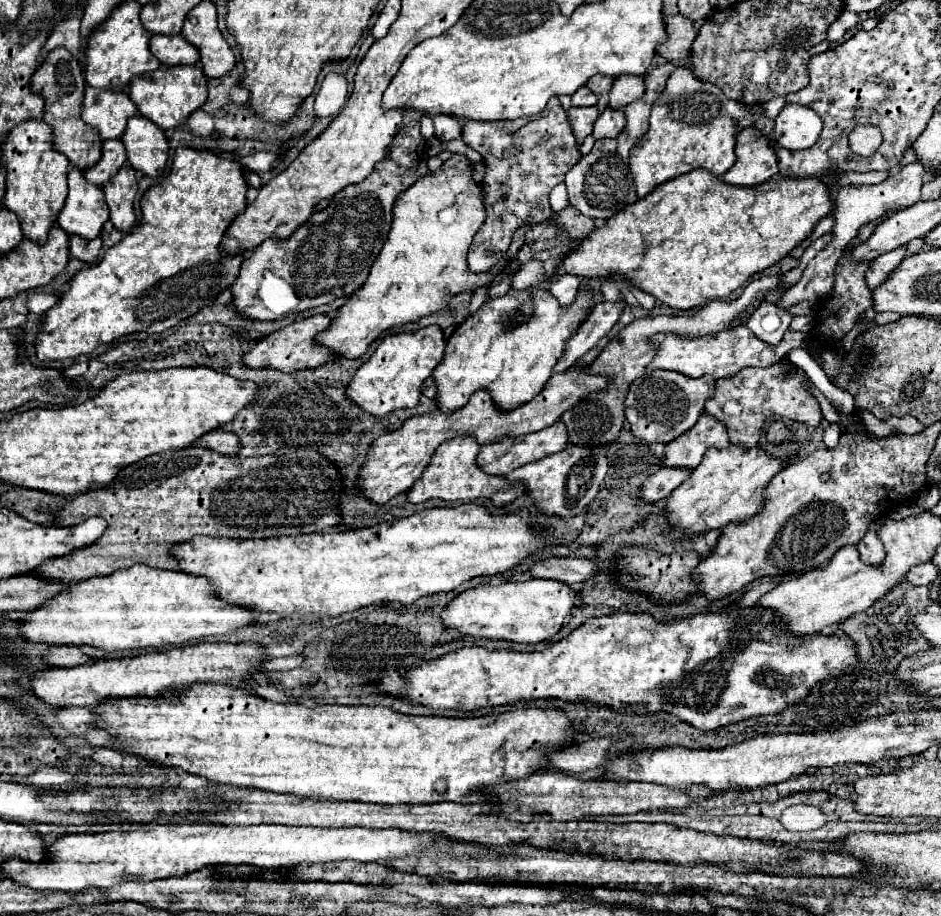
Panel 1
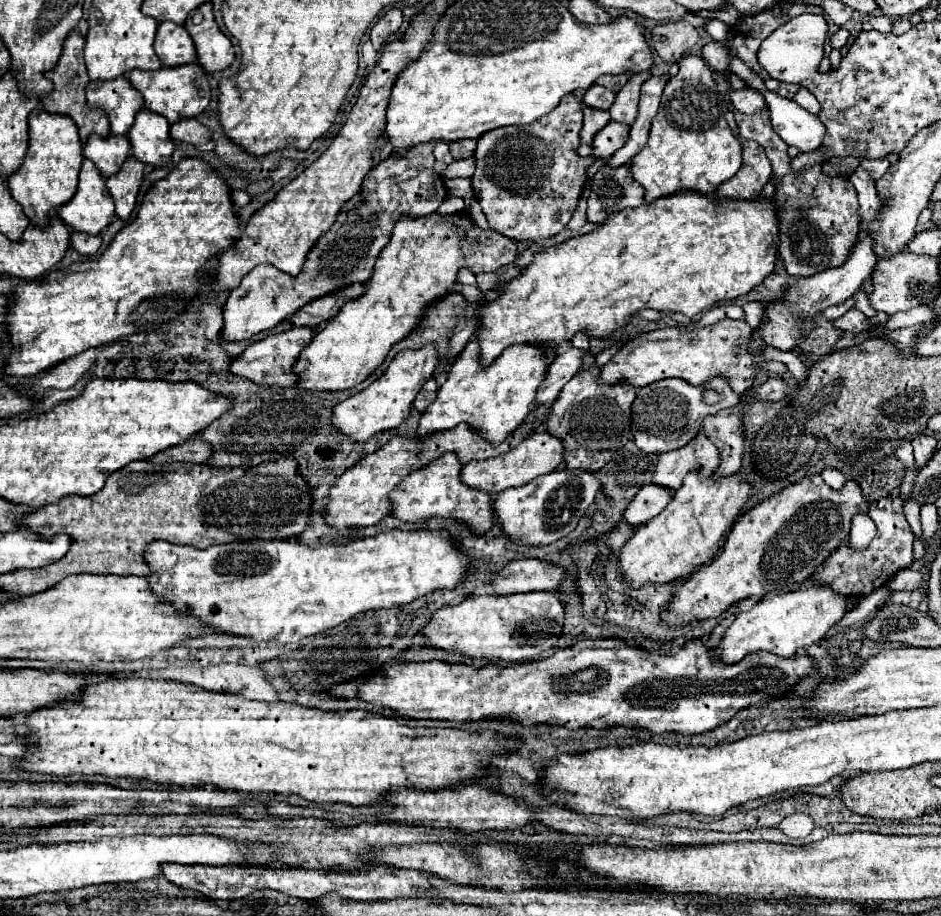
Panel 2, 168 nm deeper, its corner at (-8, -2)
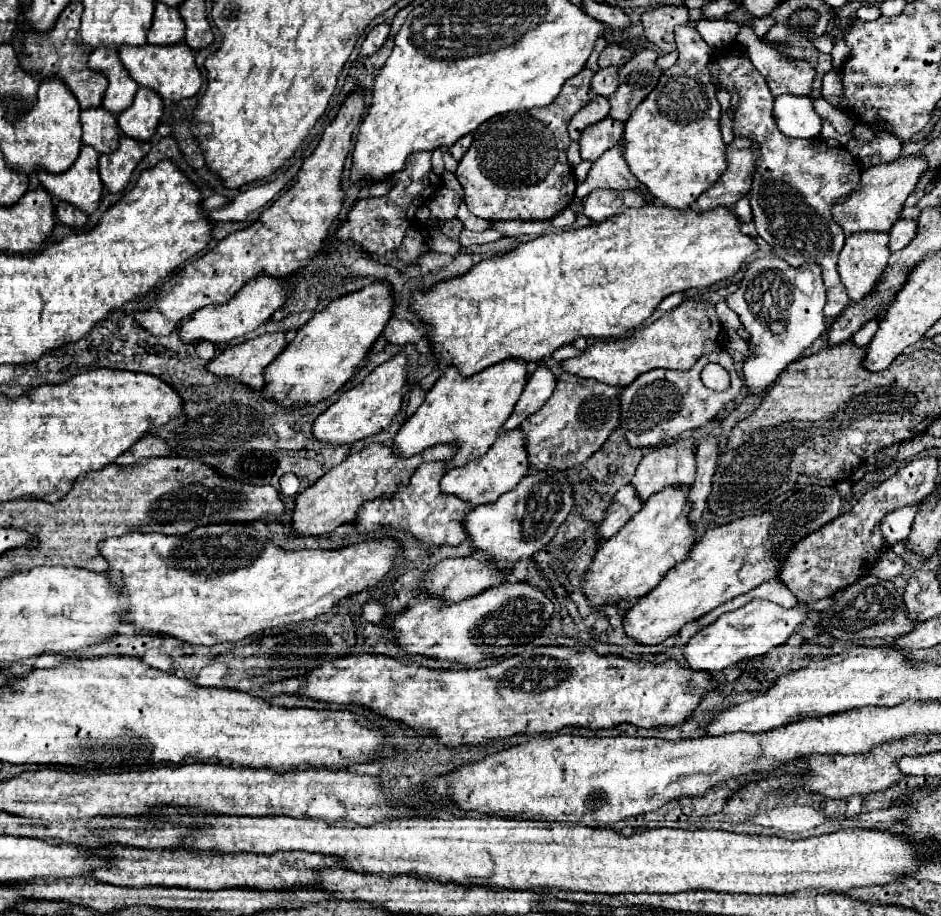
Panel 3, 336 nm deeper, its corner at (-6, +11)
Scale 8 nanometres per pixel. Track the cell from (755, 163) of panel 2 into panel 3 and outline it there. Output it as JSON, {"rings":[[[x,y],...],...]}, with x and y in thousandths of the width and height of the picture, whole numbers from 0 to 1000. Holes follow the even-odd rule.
{"rings":[[[779,153],[773,159],[773,183],[764,192],[764,197],[743,214],[739,227],[743,231],[758,229],[762,225],[777,227],[787,214],[798,207],[798,190],[802,183],[802,166],[804,162],[792,153]]]}

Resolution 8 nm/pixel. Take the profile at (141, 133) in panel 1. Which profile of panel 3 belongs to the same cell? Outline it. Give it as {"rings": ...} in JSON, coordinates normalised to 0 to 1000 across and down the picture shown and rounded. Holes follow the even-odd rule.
{"rings":[[[148,96],[143,109],[131,124],[124,127],[124,135],[131,146],[156,155],[165,146],[165,140],[173,127],[173,109],[160,96]]]}

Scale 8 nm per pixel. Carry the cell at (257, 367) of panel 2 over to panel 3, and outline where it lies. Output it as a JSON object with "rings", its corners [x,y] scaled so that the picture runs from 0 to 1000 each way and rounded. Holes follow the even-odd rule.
{"rings":[[[301,360],[292,365],[279,365],[271,371],[241,378],[220,397],[220,404],[233,413],[254,415],[254,419],[262,419],[262,424],[277,428],[279,404],[294,391],[303,376]]]}

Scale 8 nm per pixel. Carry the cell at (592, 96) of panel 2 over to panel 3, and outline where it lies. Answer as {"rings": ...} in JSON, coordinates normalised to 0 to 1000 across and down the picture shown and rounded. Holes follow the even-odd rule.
{"rings":[[[647,72],[647,74],[641,74],[637,76],[632,83],[630,83],[630,90],[628,90],[628,100],[630,103],[639,103],[639,105],[649,105],[658,94],[658,83],[656,83],[656,74],[654,72]]]}

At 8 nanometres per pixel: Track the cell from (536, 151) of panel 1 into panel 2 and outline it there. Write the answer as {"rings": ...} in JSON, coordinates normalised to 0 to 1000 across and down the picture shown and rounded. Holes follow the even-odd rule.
{"rings":[[[600,104],[586,126],[579,126],[564,136],[524,141],[507,152],[507,184],[501,200],[522,250],[549,263],[575,263],[603,248],[620,211],[624,184],[632,176],[630,171],[617,171],[613,167],[617,158],[617,139],[617,110],[609,104]],[[528,198],[577,200],[573,204],[532,204]]]}

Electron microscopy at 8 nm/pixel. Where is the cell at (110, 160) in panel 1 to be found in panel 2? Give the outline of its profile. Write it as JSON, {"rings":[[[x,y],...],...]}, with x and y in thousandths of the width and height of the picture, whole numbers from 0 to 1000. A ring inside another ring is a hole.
{"rings":[[[97,147],[88,163],[88,169],[103,180],[109,193],[118,193],[137,174],[139,158],[133,147],[116,147],[116,150]]]}

